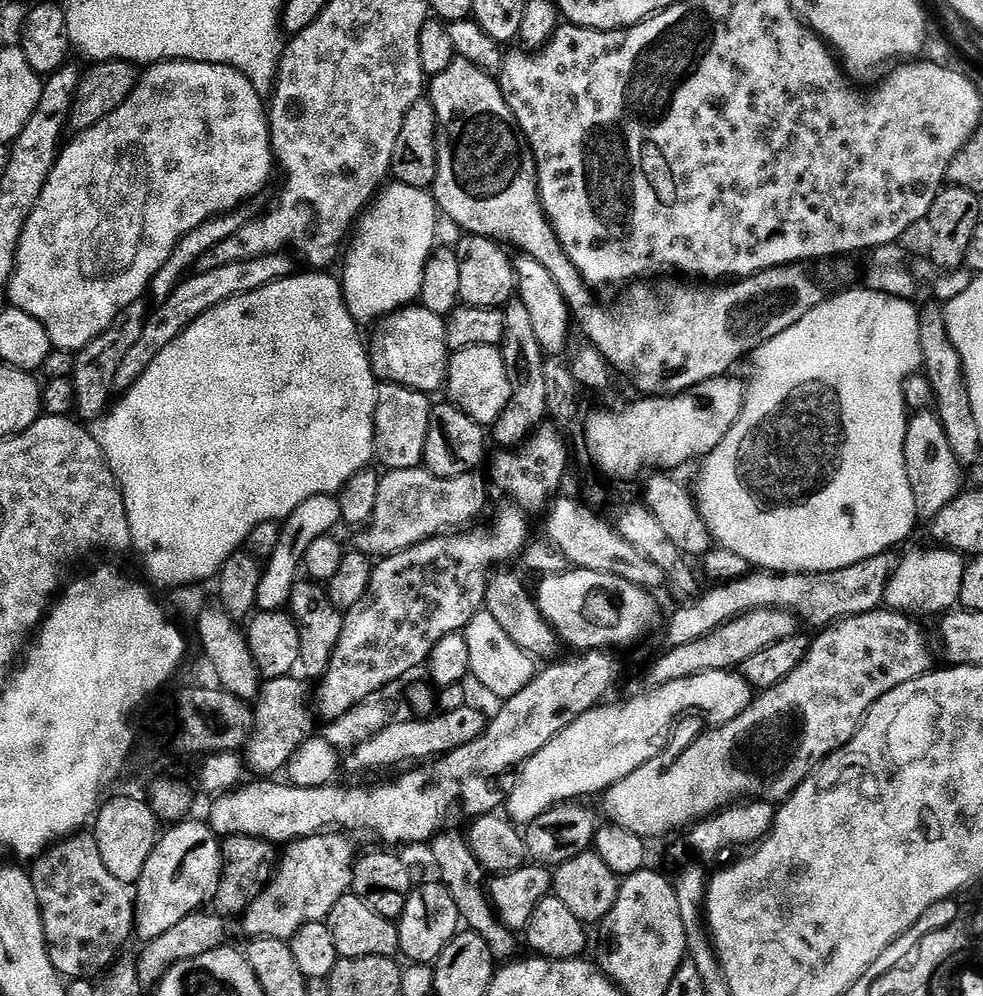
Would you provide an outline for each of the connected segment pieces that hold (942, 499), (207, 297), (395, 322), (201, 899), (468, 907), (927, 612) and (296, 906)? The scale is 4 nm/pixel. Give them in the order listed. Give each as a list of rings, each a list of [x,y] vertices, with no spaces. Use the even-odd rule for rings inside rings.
[[[920,410],[909,419],[903,454],[906,458],[907,476],[914,490],[916,515],[921,521],[930,522],[962,490],[960,485],[962,466],[955,458],[945,429],[935,411]]]
[[[281,254],[250,258],[246,262],[234,262],[229,259],[225,264],[220,264],[217,268],[210,269],[209,272],[197,271],[192,274],[197,274],[197,276],[189,275],[181,280],[180,285],[174,290],[174,294],[170,294],[170,298],[166,298],[166,302],[158,305],[155,309],[157,312],[153,316],[151,313],[145,319],[142,338],[138,338],[134,342],[133,348],[126,354],[126,358],[122,358],[122,366],[118,366],[117,389],[131,388],[134,382],[138,382],[138,378],[142,378],[142,374],[148,369],[150,362],[154,362],[154,358],[158,358],[158,354],[162,354],[162,350],[166,350],[166,346],[170,346],[170,342],[174,342],[174,338],[181,336],[186,328],[189,328],[198,318],[202,318],[202,314],[206,314],[214,306],[235,296],[262,290],[262,286],[270,286],[274,282],[285,280],[287,276],[293,275],[294,268],[287,260],[288,258],[287,255]]]
[[[409,306],[385,316],[375,328],[372,340],[370,336],[370,355],[377,381],[401,384],[413,388],[415,392],[429,394],[445,387],[450,359],[445,317],[423,306]]]
[[[185,818],[173,823],[172,828],[157,839],[156,849],[150,854],[146,862],[146,870],[142,870],[142,878],[136,888],[136,931],[141,941],[147,942],[158,938],[158,934],[166,934],[182,918],[201,911],[205,906],[211,905],[216,899],[216,891],[220,885],[220,876],[224,872],[224,849],[221,837],[217,836],[211,824],[203,819],[192,820]]]
[[[441,831],[433,836],[430,841],[432,860],[436,863],[437,870],[440,871],[439,883],[445,884],[450,890],[450,894],[460,911],[461,921],[471,931],[478,933],[482,938],[486,938],[486,946],[490,946],[493,956],[497,958],[515,957],[517,955],[517,937],[505,924],[500,922],[499,916],[496,915],[496,910],[493,908],[486,891],[486,873],[484,869],[480,867],[478,858],[474,858],[467,839],[461,833],[459,836],[456,832],[448,831]]]
[[[949,548],[933,549],[910,554],[899,561],[890,583],[887,584],[884,595],[886,608],[911,616],[940,616],[959,605],[967,568],[965,557]]]
[[[321,834],[319,836],[308,836],[304,840],[297,840],[283,849],[278,860],[276,875],[273,876],[271,884],[265,888],[248,911],[243,913],[244,928],[249,932],[249,937],[264,937],[266,939],[280,939],[291,941],[293,934],[302,926],[319,920],[327,921],[328,916],[338,906],[338,902],[349,895],[352,886],[352,865],[354,855],[352,848],[344,841],[345,837],[340,834]]]

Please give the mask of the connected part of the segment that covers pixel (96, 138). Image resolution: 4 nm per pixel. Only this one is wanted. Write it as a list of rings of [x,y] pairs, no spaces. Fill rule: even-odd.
[[[169,60],[163,64],[151,65],[141,75],[140,82],[136,89],[128,96],[128,101],[122,106],[118,106],[118,110],[114,110],[106,118],[102,118],[102,122],[98,122],[94,126],[90,126],[90,130],[73,135],[73,140],[69,139],[67,143],[60,149],[60,155],[56,157],[56,165],[50,170],[50,174],[46,178],[46,186],[42,190],[42,194],[38,198],[38,202],[32,208],[32,212],[28,216],[28,220],[24,223],[24,229],[20,235],[20,241],[16,247],[16,265],[12,268],[12,277],[8,279],[8,287],[6,295],[9,296],[11,307],[22,310],[26,314],[30,314],[34,318],[38,318],[38,322],[44,324],[44,328],[48,332],[48,336],[52,339],[53,349],[59,350],[69,354],[75,354],[84,348],[94,338],[98,338],[106,329],[108,329],[114,321],[122,315],[122,313],[129,308],[131,304],[137,303],[141,298],[140,295],[149,291],[154,274],[158,274],[158,270],[162,270],[162,266],[166,266],[166,262],[170,258],[170,254],[178,246],[178,242],[186,234],[190,234],[190,230],[194,230],[198,226],[202,226],[208,220],[211,220],[221,214],[231,213],[236,210],[239,204],[247,202],[251,196],[256,196],[268,184],[268,179],[272,176],[272,168],[274,172],[274,157],[272,154],[272,134],[270,131],[270,116],[266,111],[266,104],[262,101],[262,93],[255,88],[249,80],[237,68],[231,68],[225,64],[195,64],[192,60]]]

